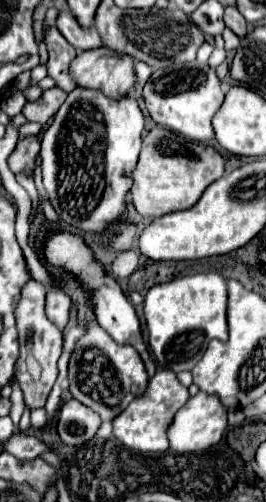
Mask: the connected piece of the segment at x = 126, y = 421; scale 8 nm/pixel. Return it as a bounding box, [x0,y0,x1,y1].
[113,370,189,452]

